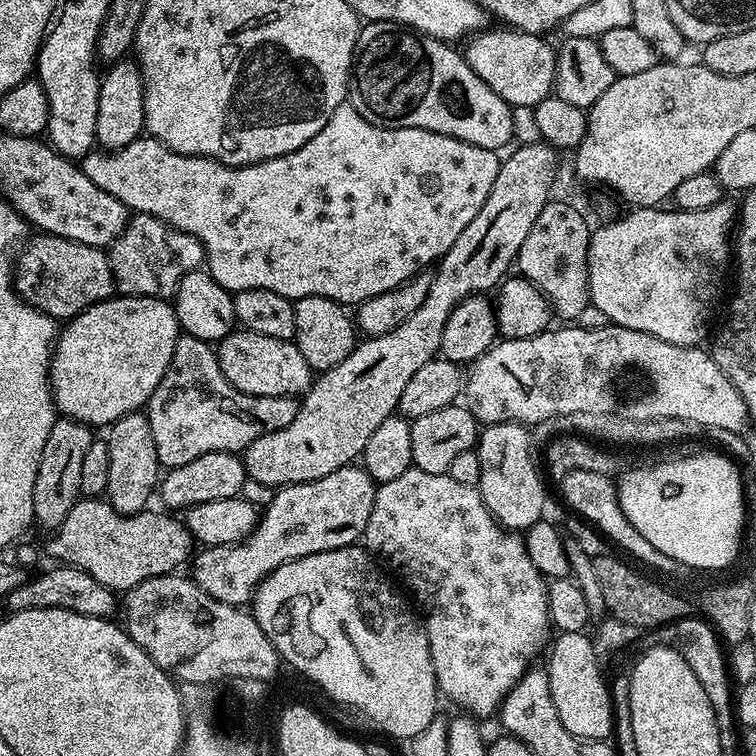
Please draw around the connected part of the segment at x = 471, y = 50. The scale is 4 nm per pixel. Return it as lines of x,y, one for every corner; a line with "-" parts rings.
506,26
500,29
488,28
477,33
467,41
467,48
464,49
464,57
471,69
486,84
490,90
494,90
503,101
506,101
513,108
518,106
535,107
542,100
549,97
555,87
556,78
556,51
553,45
549,45
543,35
533,32
518,31

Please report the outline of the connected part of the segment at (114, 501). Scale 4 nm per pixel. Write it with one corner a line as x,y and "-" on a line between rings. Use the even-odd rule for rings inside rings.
143,411
131,412
118,418
107,429
106,439
110,450
110,478
106,499
116,512
132,516
149,507
148,499
153,499
162,479
162,469
158,462
158,450
154,450
154,434
150,422

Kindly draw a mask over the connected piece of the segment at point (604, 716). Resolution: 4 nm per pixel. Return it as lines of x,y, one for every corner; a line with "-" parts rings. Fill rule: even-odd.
584,632
559,633
551,641
547,656
550,698
558,710
558,718
562,718
562,726
580,740
607,741
614,732
612,694
609,681
604,681
600,673
602,660
596,656
593,637

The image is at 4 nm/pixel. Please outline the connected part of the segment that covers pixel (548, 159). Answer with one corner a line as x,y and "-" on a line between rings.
537,142
520,144
508,154
508,157
505,155
501,159
498,178
494,178
494,186
490,186
490,194
482,210
478,210
470,226
458,234
458,242
454,242
454,246
450,246
450,250
446,250
446,254
440,257
432,277
430,294
426,294
422,306
418,306
418,310
414,310
414,314
410,314
402,326
394,326
390,334
361,339
350,358
319,373
313,379
312,387
300,400
300,409
294,422
290,422
290,426
282,426
282,430
264,434
262,438
254,438
254,442
250,442
250,446
244,449
242,459
248,479
275,490
283,488
285,484
321,480
326,478
326,474
334,474
334,470
347,468
359,461
364,455
366,442
370,442
370,434
374,434
374,430
378,430
378,426
382,426
382,422
386,422
386,418
397,411
406,382
410,382
410,378
419,368
426,366
426,362
437,359
442,330
446,330
446,318
450,318
454,306
458,306
458,302
467,296
491,293
491,288
493,291
513,271
522,250
522,242
526,242
526,234
530,234
530,226
534,226
538,214
542,214
553,195
552,183
556,180
558,152
551,144

